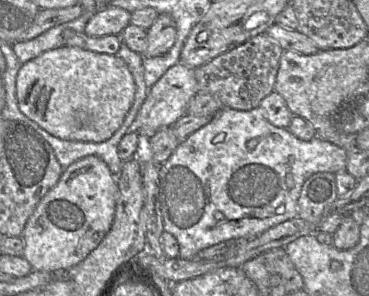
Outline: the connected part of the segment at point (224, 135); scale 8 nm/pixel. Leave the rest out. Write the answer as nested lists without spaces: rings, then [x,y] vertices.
[[[259,107],[247,111],[222,108],[214,114],[209,123],[183,140],[169,158],[159,166],[158,201],[163,219],[163,228],[176,238],[179,244],[179,257],[182,259],[192,259],[202,249],[226,240],[255,237],[271,227],[297,217],[298,198],[304,182],[315,173],[328,172],[336,174],[346,170],[346,158],[347,154],[344,148],[322,140],[318,136],[310,141],[302,141],[295,137],[289,129],[272,125]]]

